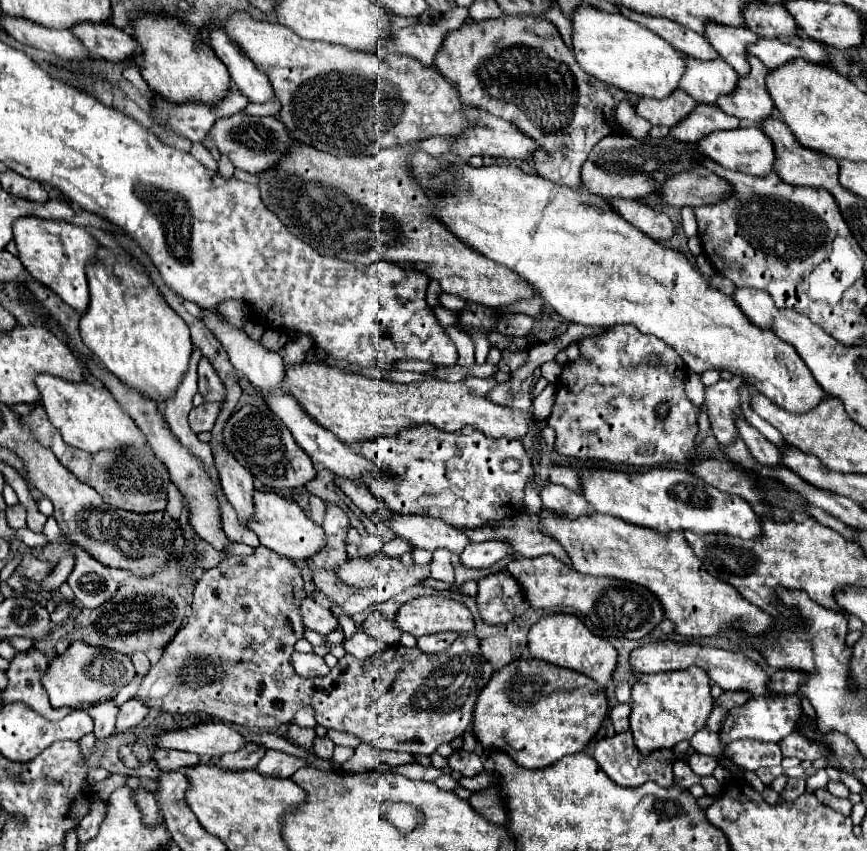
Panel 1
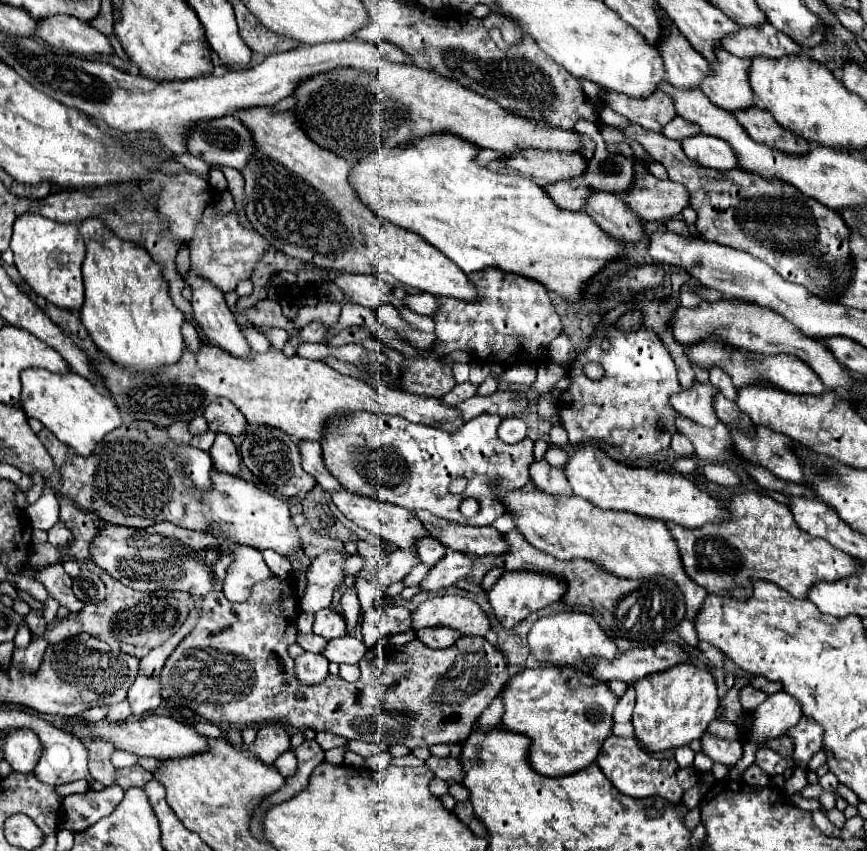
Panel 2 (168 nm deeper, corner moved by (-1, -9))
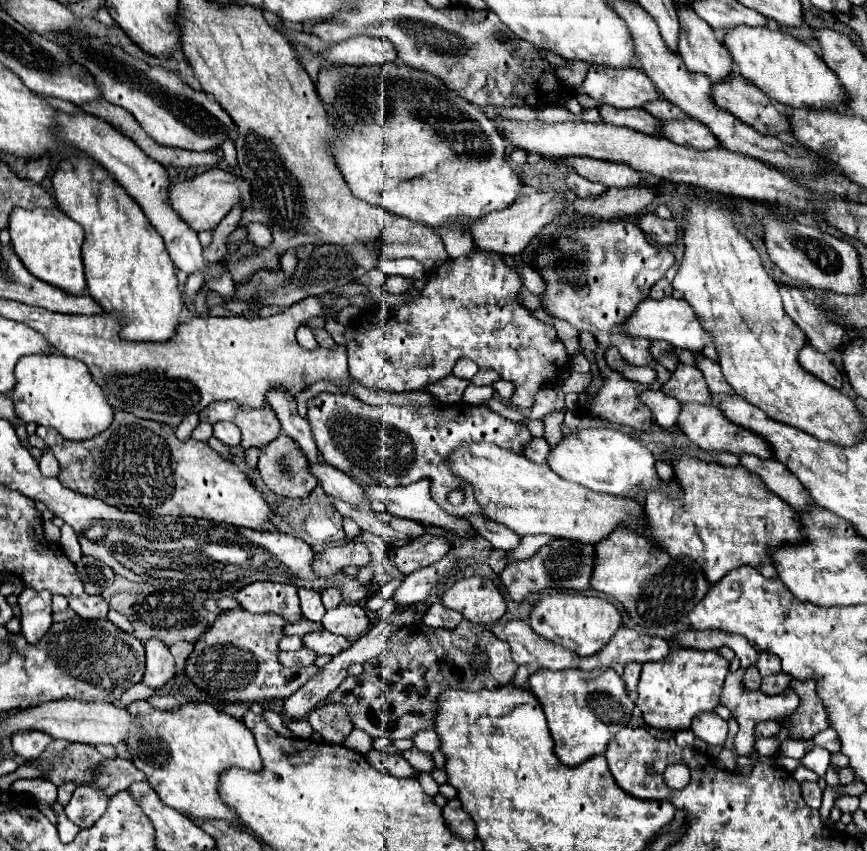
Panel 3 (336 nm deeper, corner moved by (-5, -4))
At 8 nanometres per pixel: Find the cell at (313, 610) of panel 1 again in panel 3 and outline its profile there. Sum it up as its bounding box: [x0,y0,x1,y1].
[322,603,368,641]

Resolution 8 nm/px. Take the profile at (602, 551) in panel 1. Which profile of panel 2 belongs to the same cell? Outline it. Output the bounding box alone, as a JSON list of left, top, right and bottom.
[504,490,708,622]

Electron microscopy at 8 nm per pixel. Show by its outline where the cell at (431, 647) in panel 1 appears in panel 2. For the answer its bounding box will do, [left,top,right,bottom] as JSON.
[416,628,460,650]

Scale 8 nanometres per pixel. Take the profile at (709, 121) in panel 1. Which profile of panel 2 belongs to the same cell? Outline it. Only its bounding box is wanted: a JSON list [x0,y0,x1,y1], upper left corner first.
[662,118,700,140]

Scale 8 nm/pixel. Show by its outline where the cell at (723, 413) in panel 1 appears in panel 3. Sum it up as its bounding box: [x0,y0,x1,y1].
[662,363,712,405]

